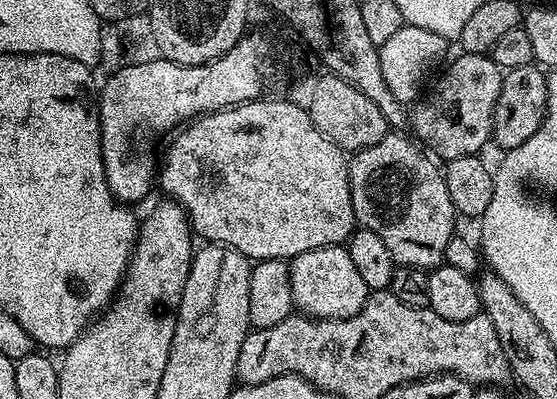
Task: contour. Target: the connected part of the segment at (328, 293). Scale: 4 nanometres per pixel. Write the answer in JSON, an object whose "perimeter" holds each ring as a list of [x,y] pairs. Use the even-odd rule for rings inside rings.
{"perimeter":[[[343,245],[323,246],[302,252],[291,259],[288,271],[293,307],[310,318],[349,318],[368,303],[368,285],[354,269],[354,263]]]}

